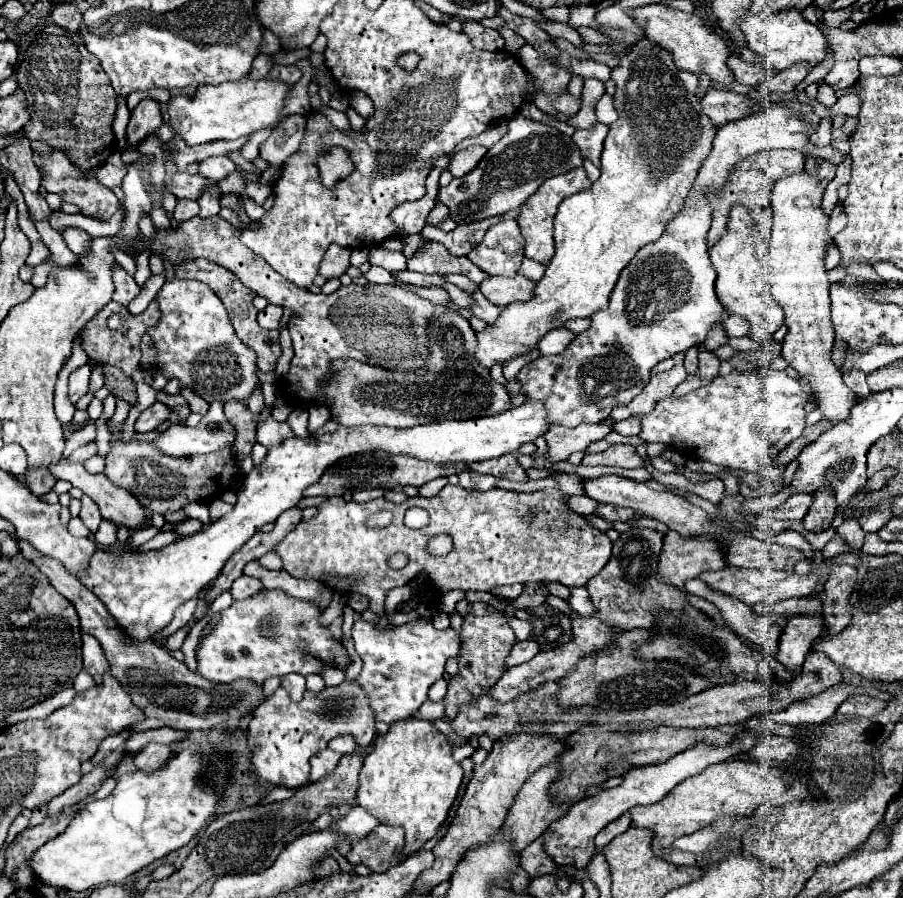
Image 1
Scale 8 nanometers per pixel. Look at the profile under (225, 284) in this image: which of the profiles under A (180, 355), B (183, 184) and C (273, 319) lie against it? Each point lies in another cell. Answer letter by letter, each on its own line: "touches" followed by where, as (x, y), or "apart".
A: touches (226, 312)
B: apart
C: touches (261, 325)

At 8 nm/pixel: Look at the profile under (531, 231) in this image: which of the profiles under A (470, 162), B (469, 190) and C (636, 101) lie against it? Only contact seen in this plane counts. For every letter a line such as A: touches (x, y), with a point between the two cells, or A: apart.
A: apart
B: touches (548, 179)
C: touches (553, 220)

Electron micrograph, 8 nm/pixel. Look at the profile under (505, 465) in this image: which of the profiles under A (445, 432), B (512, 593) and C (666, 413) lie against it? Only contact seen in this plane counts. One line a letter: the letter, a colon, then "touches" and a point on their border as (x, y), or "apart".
A: touches (493, 458)
B: apart
C: apart

